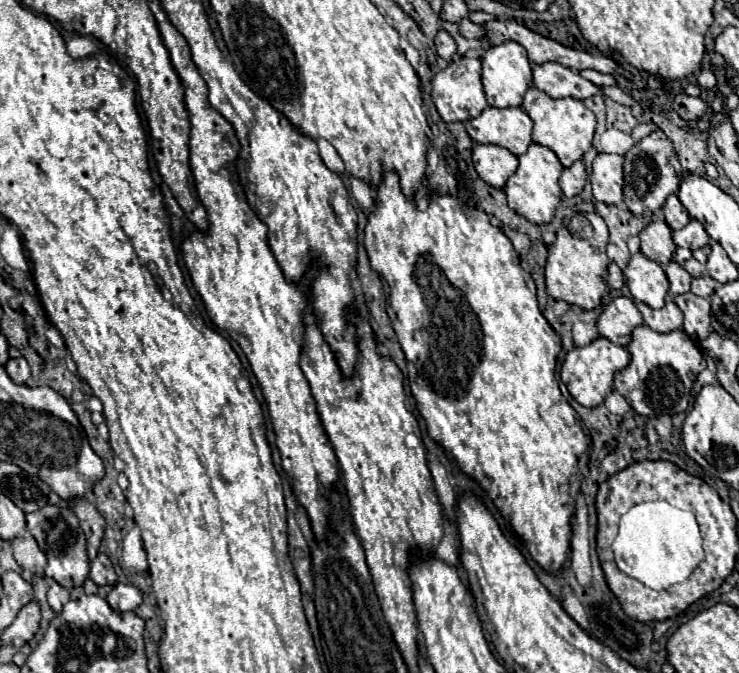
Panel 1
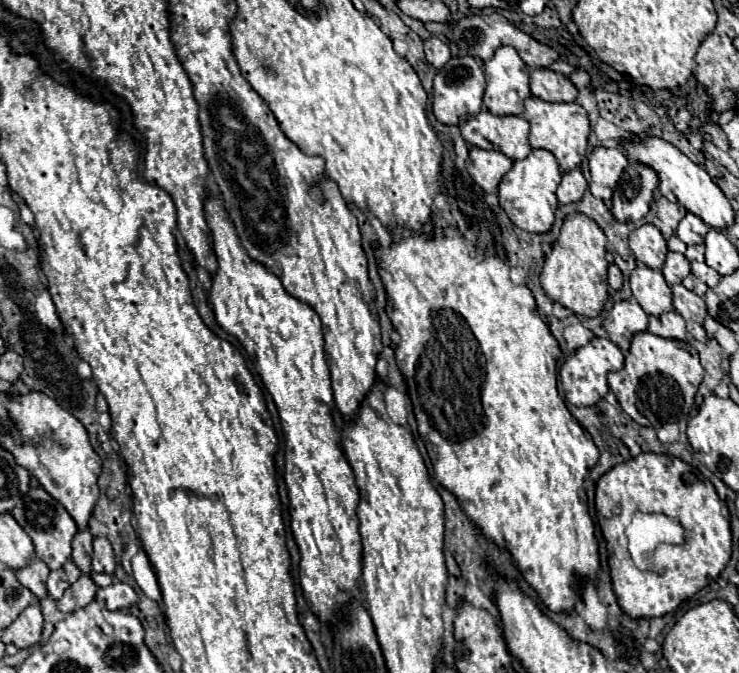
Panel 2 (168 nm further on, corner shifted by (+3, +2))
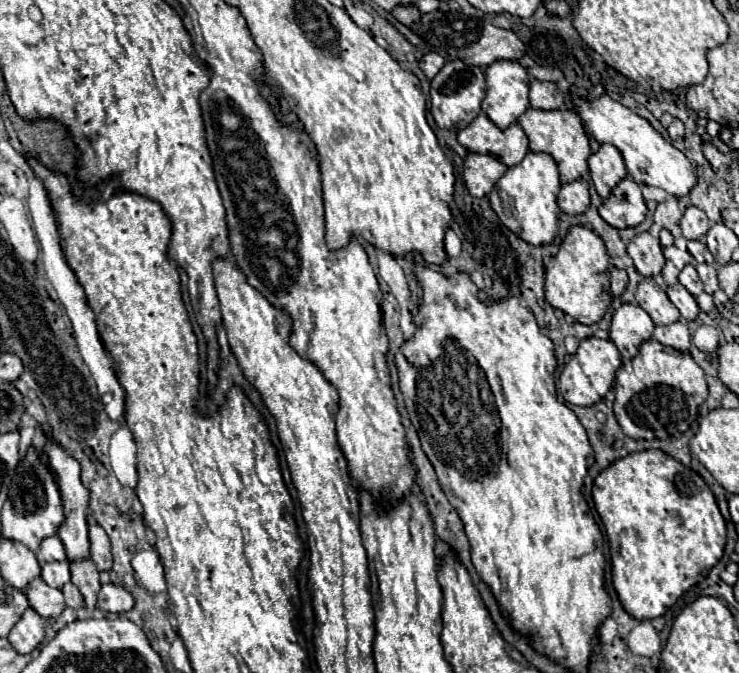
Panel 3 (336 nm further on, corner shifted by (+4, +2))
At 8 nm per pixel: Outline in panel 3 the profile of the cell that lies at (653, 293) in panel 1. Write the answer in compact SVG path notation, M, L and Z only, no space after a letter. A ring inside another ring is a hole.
M646 277L642 283L638 283L636 301L652 317L654 325L668 325L680 319L680 311L672 305L666 291L658 289L652 277Z

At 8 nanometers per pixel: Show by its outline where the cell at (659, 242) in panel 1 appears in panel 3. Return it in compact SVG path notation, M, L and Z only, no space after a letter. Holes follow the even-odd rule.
M650 231L638 233L632 237L628 243L628 255L634 261L634 267L642 275L658 275L664 267L664 255L662 255L662 245L656 235Z

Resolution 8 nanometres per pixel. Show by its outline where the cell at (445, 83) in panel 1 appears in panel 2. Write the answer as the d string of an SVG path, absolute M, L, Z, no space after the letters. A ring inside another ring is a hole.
M451 57L447 65L435 75L433 81L433 113L443 125L463 125L467 119L475 117L483 107L485 77L481 65L469 57Z

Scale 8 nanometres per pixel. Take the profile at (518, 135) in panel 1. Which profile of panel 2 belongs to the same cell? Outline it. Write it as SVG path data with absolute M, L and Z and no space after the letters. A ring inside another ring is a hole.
M485 107L463 125L461 135L467 143L479 149L501 151L511 161L525 159L531 153L529 123L523 117L515 115L491 115Z

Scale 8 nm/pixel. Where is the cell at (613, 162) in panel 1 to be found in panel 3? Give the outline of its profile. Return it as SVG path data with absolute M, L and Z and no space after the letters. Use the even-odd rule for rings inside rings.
M602 145L596 153L592 153L588 159L588 167L594 189L602 199L608 199L616 183L628 175L622 153L614 145Z

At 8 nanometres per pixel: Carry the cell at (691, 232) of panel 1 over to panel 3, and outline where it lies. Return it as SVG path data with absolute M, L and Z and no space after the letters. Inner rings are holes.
M686 207L682 219L680 219L680 229L682 229L682 235L686 239L704 239L704 235L708 233L710 229L710 223L708 223L708 217L702 209L698 207Z

